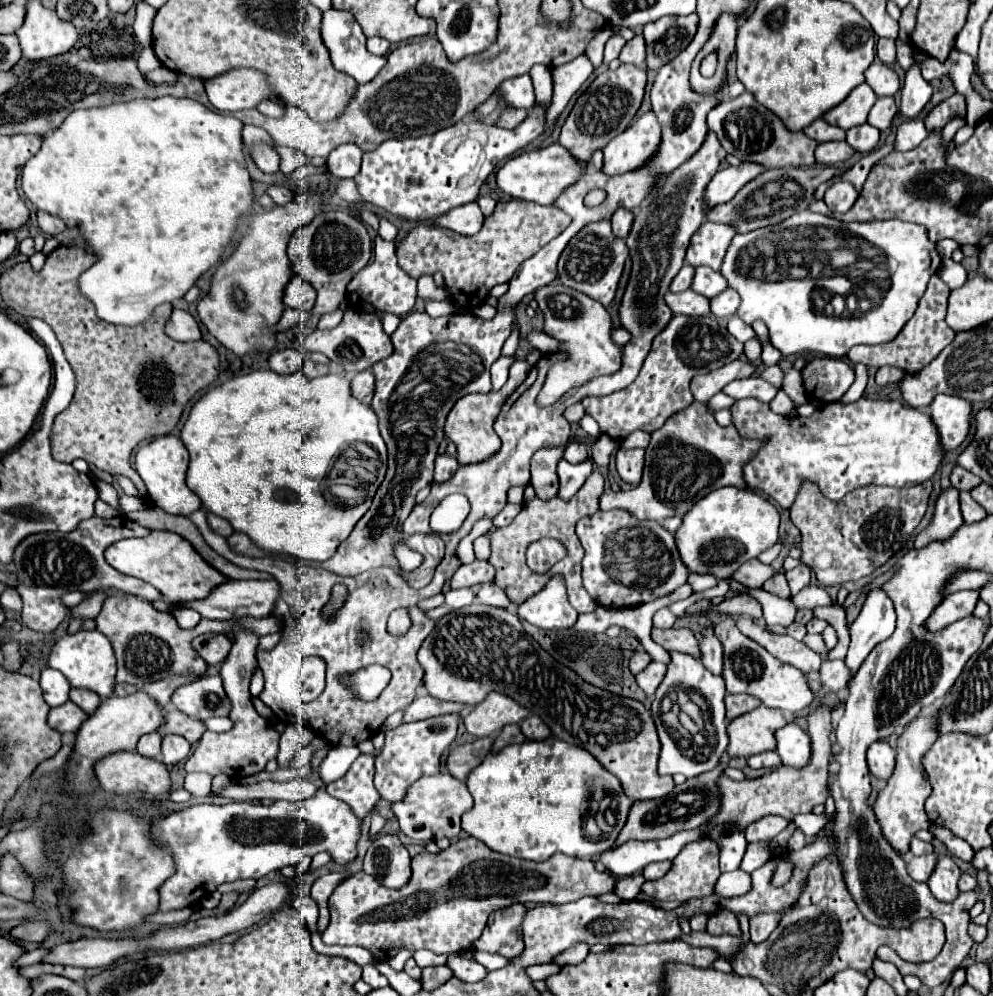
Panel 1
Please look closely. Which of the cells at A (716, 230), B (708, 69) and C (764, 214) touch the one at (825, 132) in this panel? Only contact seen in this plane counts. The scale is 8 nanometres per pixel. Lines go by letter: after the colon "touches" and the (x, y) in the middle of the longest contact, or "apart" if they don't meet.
A: apart
B: apart
C: apart

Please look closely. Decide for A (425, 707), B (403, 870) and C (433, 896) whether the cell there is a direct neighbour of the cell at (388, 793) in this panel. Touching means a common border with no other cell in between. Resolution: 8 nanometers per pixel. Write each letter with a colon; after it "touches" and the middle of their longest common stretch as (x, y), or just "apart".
A: touches (432, 716)
B: apart
C: apart

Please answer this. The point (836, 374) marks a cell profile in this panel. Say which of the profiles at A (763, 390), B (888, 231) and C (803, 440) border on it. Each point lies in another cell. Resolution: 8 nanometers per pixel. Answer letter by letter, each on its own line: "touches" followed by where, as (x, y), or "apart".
A: apart
B: touches (828, 356)
C: touches (829, 402)

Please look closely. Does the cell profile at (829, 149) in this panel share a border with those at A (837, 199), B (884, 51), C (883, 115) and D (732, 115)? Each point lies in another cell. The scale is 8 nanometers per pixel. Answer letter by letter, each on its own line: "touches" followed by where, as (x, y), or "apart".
A: apart
B: apart
C: apart
D: touches (814, 154)

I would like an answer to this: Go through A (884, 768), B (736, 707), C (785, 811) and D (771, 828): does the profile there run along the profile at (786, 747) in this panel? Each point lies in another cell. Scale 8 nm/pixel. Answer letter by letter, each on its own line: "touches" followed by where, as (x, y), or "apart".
A: apart
B: apart
C: touches (809, 758)
D: apart

